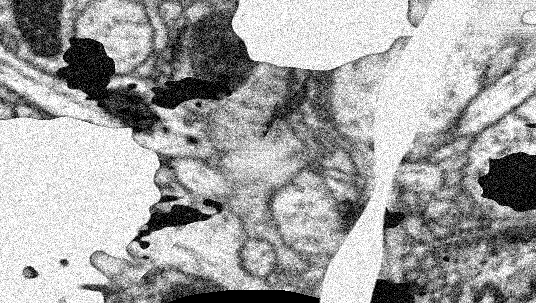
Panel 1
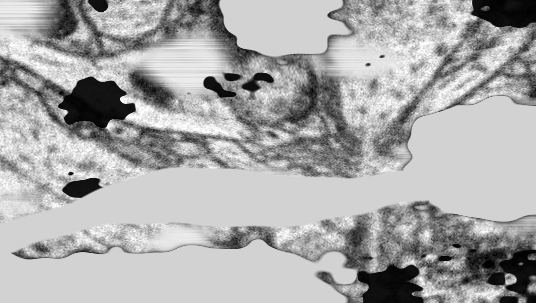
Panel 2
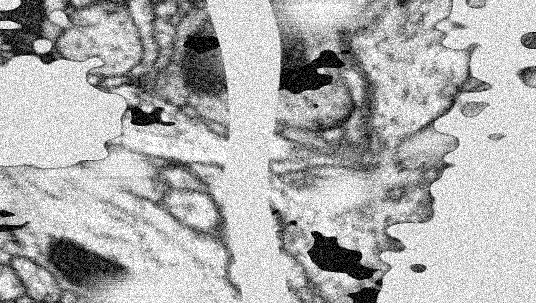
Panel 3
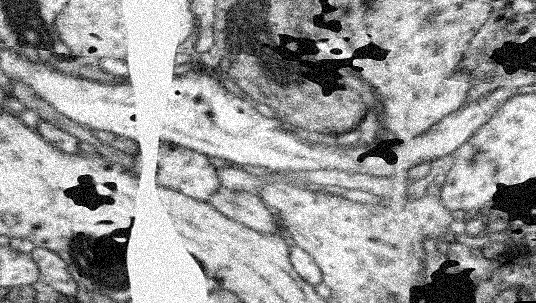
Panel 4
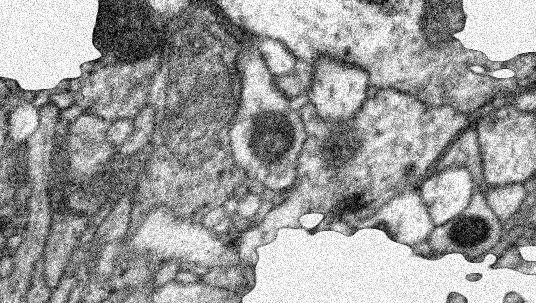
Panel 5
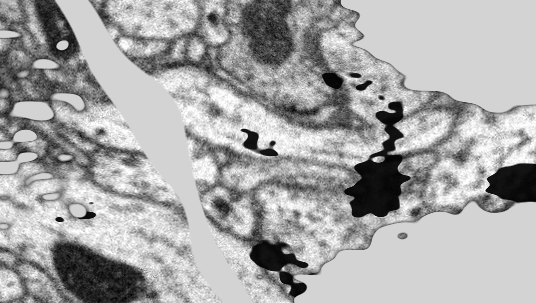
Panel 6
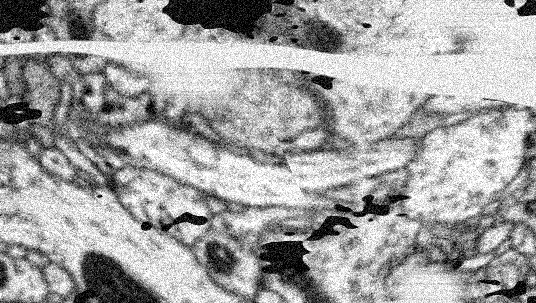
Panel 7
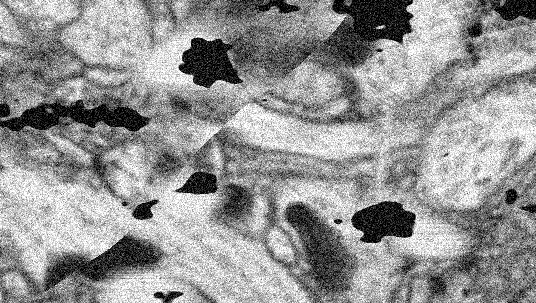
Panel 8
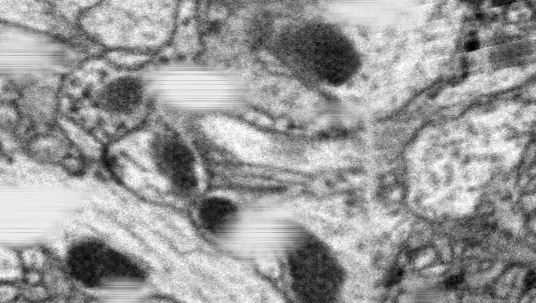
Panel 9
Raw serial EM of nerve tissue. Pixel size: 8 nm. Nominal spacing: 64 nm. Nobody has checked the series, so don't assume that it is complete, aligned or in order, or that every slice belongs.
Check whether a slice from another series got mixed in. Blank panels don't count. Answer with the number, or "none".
5

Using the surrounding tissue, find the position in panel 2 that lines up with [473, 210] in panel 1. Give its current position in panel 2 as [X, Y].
[459, 231]

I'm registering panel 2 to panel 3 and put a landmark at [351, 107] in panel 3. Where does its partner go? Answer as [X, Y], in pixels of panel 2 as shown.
[313, 92]

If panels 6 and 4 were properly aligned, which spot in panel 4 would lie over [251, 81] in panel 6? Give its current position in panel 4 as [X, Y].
[268, 99]

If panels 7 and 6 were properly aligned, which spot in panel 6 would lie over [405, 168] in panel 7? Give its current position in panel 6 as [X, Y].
[424, 150]

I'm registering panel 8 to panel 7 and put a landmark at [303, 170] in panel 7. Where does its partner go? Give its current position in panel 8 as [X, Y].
[330, 140]

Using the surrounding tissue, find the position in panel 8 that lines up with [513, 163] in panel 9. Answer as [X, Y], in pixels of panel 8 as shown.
[528, 152]

